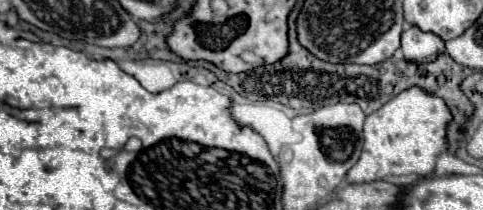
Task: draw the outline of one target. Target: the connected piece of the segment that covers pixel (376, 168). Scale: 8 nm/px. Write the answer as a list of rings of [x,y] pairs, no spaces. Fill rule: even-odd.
[[[417,86],[397,94],[397,98],[391,98],[385,106],[381,106],[381,110],[365,118],[363,154],[353,170],[349,170],[347,182],[373,182],[389,174],[433,174],[435,158],[447,148],[445,128],[449,120],[449,108],[441,102],[441,98],[425,94]]]

